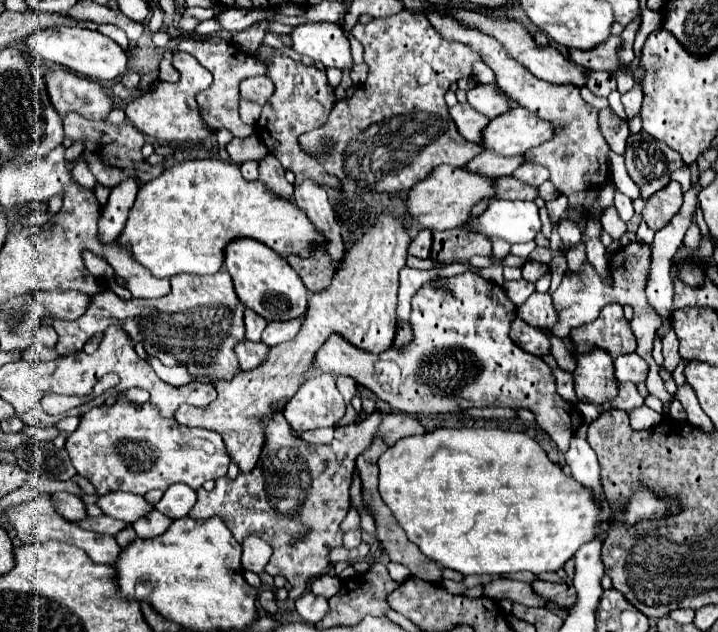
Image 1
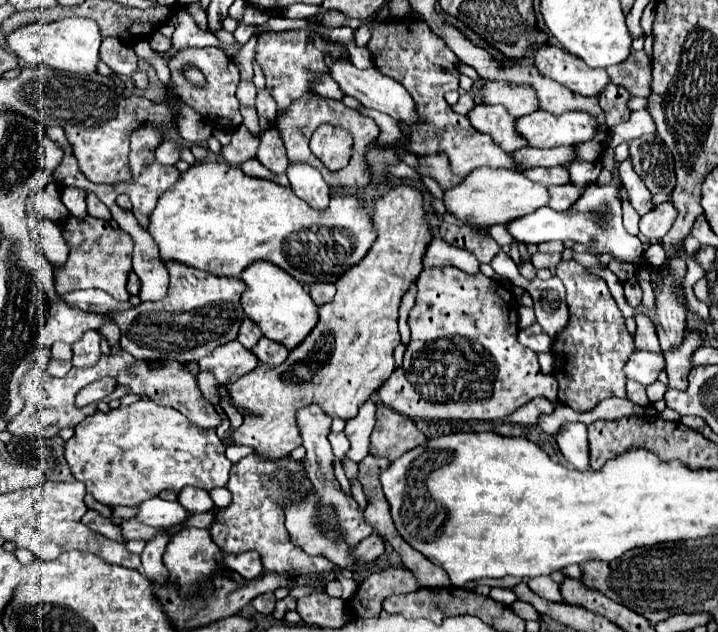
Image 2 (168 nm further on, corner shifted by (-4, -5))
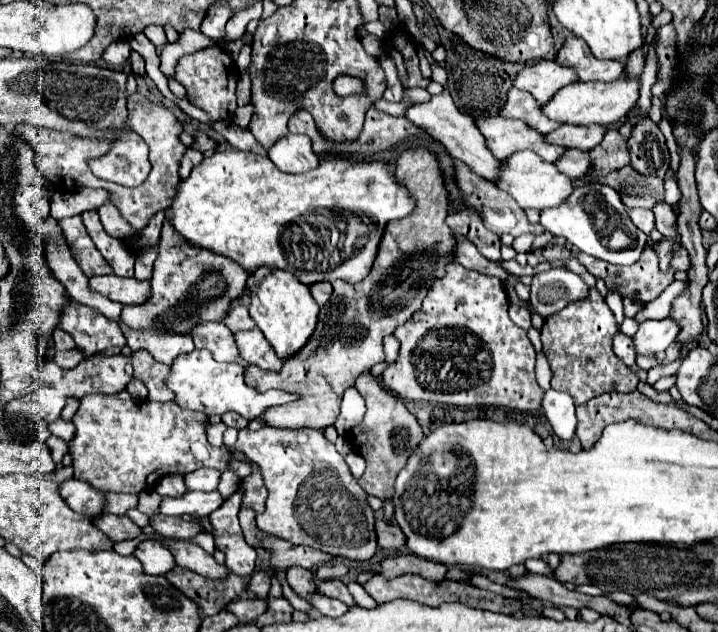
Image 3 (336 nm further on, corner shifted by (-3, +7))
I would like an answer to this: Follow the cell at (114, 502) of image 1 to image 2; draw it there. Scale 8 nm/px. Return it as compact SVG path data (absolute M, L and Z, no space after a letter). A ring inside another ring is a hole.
M155 496L153 500L145 500L139 504L137 520L145 526L155 526L155 528L165 528L179 524L187 518L187 512L181 508L179 502L167 502Z

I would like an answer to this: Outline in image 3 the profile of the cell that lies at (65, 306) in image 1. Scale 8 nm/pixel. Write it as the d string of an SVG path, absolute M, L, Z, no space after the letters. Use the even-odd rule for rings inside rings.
M116 274L90 278L90 288L120 304L144 304L152 294L150 280L122 278Z

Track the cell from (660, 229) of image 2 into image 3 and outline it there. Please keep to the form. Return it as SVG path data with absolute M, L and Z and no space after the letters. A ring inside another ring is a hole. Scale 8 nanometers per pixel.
M632 208L630 212L630 220L634 222L634 226L638 230L642 230L644 234L650 234L654 230L654 214L650 210L644 210L644 208Z

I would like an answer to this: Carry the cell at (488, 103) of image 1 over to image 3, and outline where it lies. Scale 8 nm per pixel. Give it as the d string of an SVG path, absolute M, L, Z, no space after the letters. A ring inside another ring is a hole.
M540 60L532 66L526 66L516 78L514 86L530 92L538 102L546 104L552 100L554 92L564 88L566 84L576 82L576 70L568 66L560 66L554 60Z

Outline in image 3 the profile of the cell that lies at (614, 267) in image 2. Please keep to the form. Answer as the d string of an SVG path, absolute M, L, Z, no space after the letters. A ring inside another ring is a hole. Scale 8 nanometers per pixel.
M608 292L608 296L606 296L606 304L610 306L610 310L612 310L612 314L618 318L618 324L624 320L624 314L622 314L622 298L620 298L620 294L616 294L616 292Z

